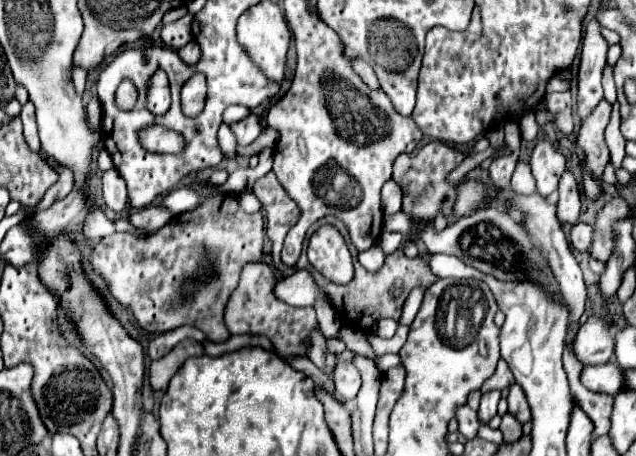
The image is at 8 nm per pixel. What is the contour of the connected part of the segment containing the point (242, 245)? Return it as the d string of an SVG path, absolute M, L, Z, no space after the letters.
M211 195L205 197L203 203L193 211L177 215L169 227L173 229L171 233L165 233L163 227L145 239L131 233L113 233L103 237L91 253L91 267L99 277L105 279L111 297L131 309L141 329L149 333L165 333L181 325L193 325L201 329L209 341L225 343L231 337L223 321L225 305L239 283L239 273L245 261L261 259L265 237L263 215L243 213L237 205L237 195Z

